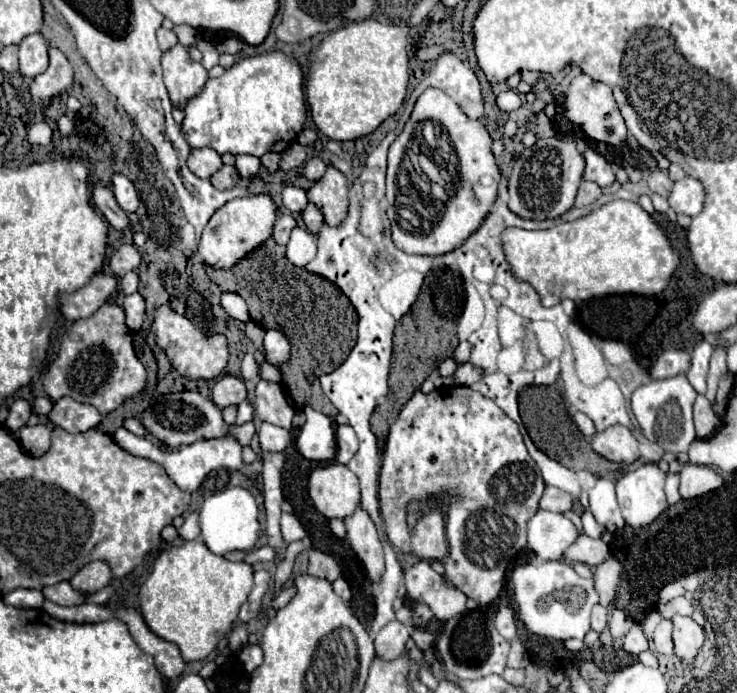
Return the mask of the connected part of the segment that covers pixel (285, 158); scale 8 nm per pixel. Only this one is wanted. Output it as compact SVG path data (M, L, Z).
M292 143L292 147L288 147L288 151L282 153L280 169L288 171L288 169L294 169L294 167L300 167L304 161L306 161L306 149L298 143Z

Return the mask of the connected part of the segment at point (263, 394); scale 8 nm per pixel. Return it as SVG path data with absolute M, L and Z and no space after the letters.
M260 379L260 383L256 385L255 399L256 415L262 421L280 425L284 429L292 427L294 404L291 399L286 397L282 384Z

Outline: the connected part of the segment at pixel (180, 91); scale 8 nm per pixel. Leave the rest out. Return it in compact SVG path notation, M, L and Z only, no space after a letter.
M180 43L164 51L162 71L164 71L164 83L170 93L170 99L180 109L186 105L190 97L200 93L200 89L208 79L208 71L200 63L192 61L188 49Z

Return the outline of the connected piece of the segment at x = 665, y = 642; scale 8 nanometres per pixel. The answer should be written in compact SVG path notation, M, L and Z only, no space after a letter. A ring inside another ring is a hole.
M660 621L660 625L654 631L654 647L658 655L672 657L674 655L674 645L672 645L672 623L670 621Z

